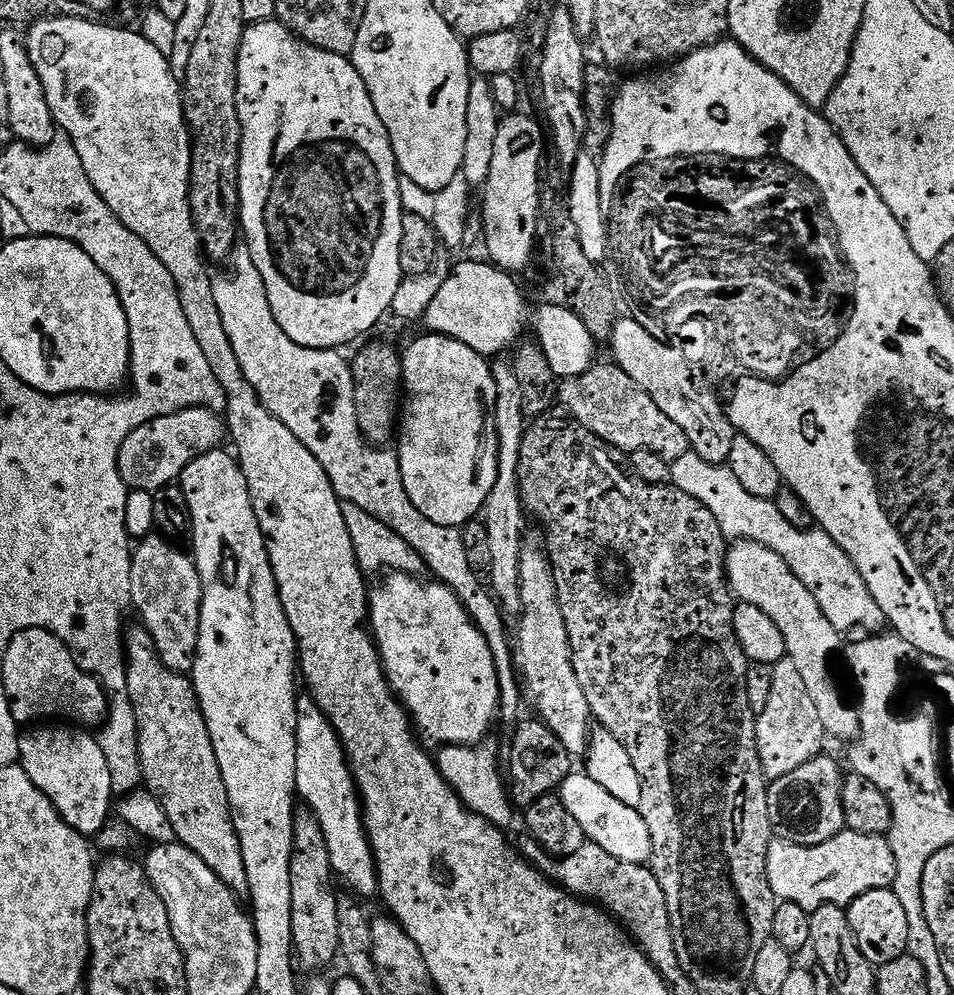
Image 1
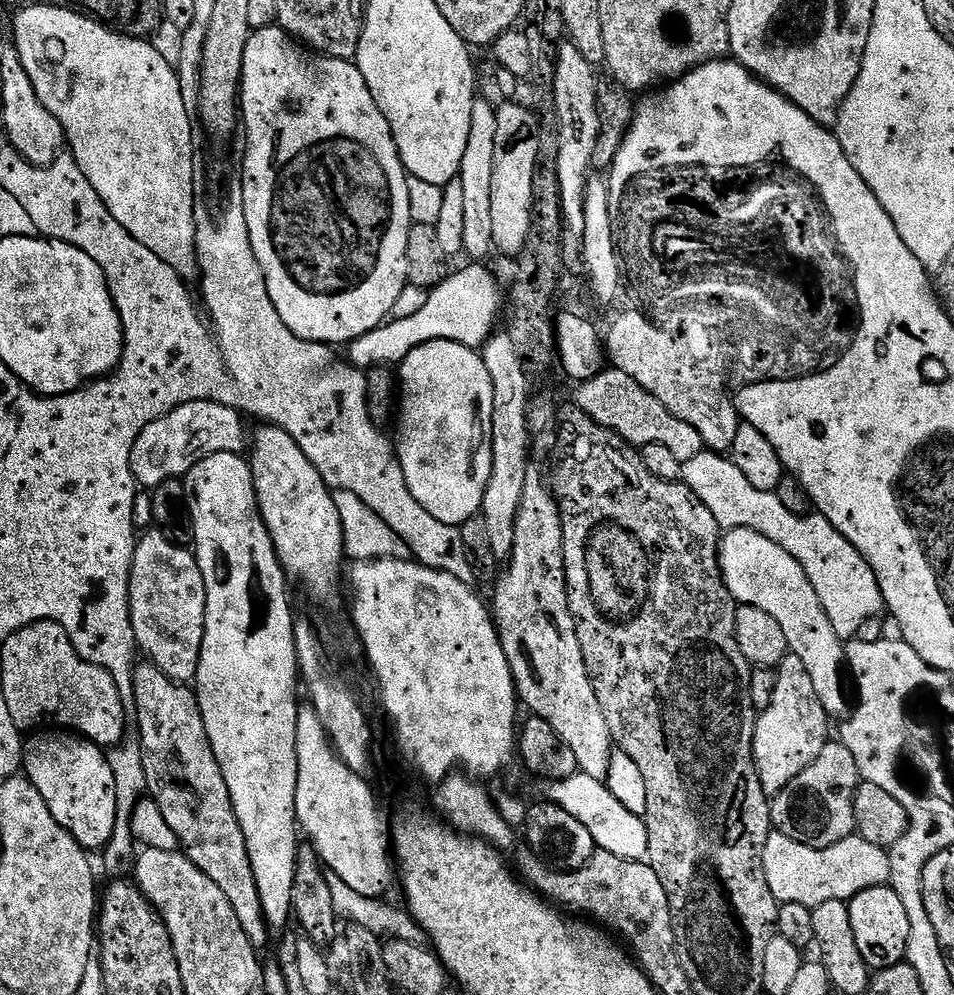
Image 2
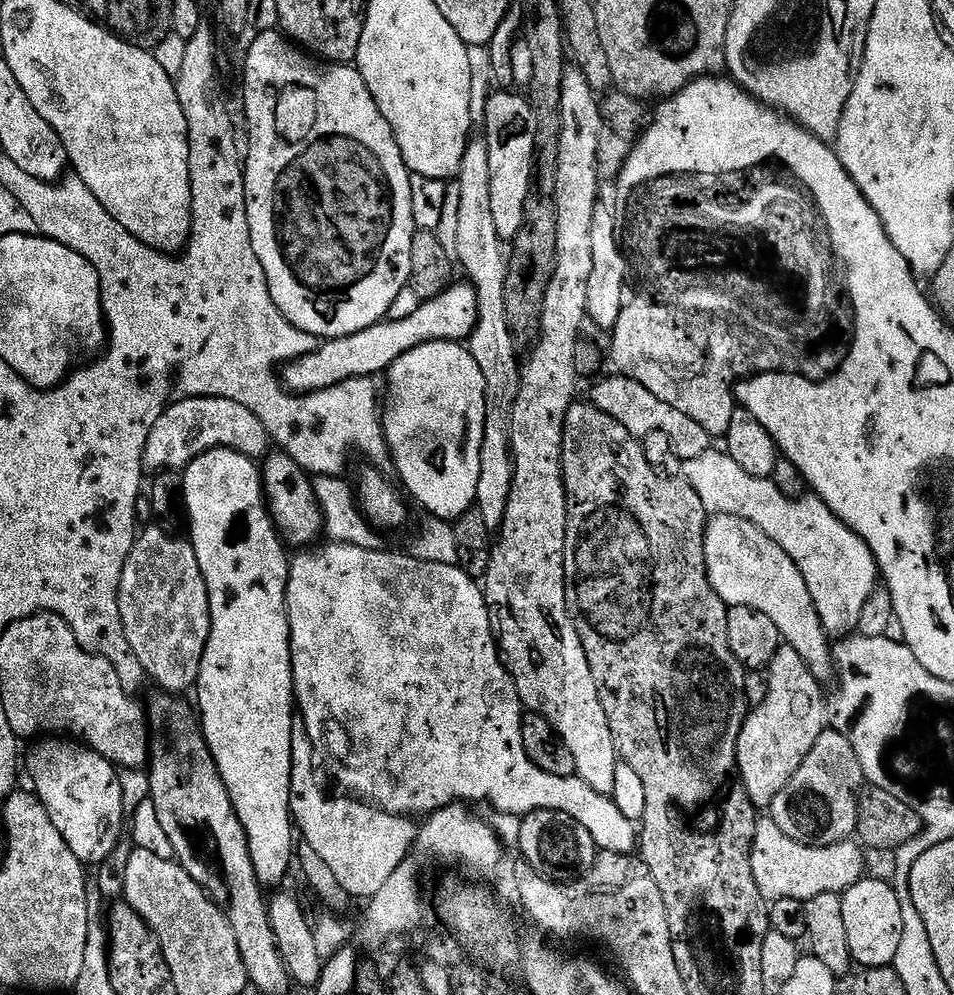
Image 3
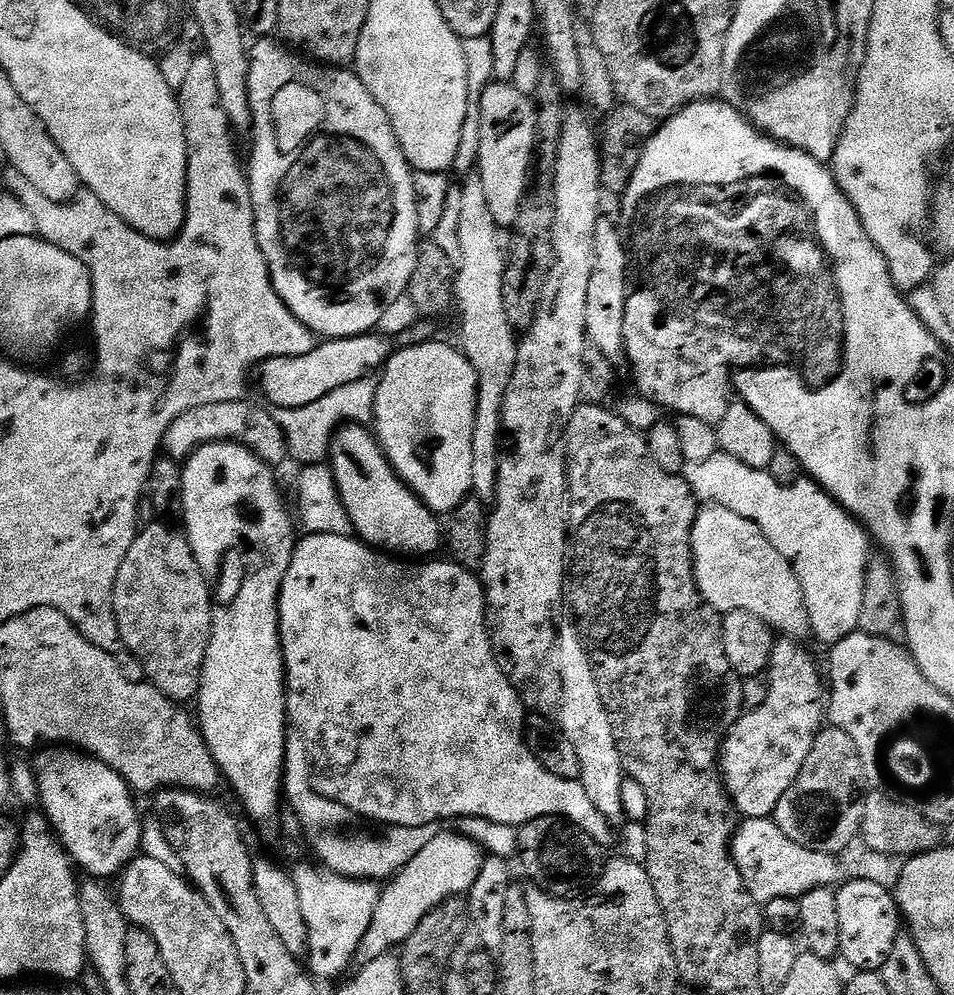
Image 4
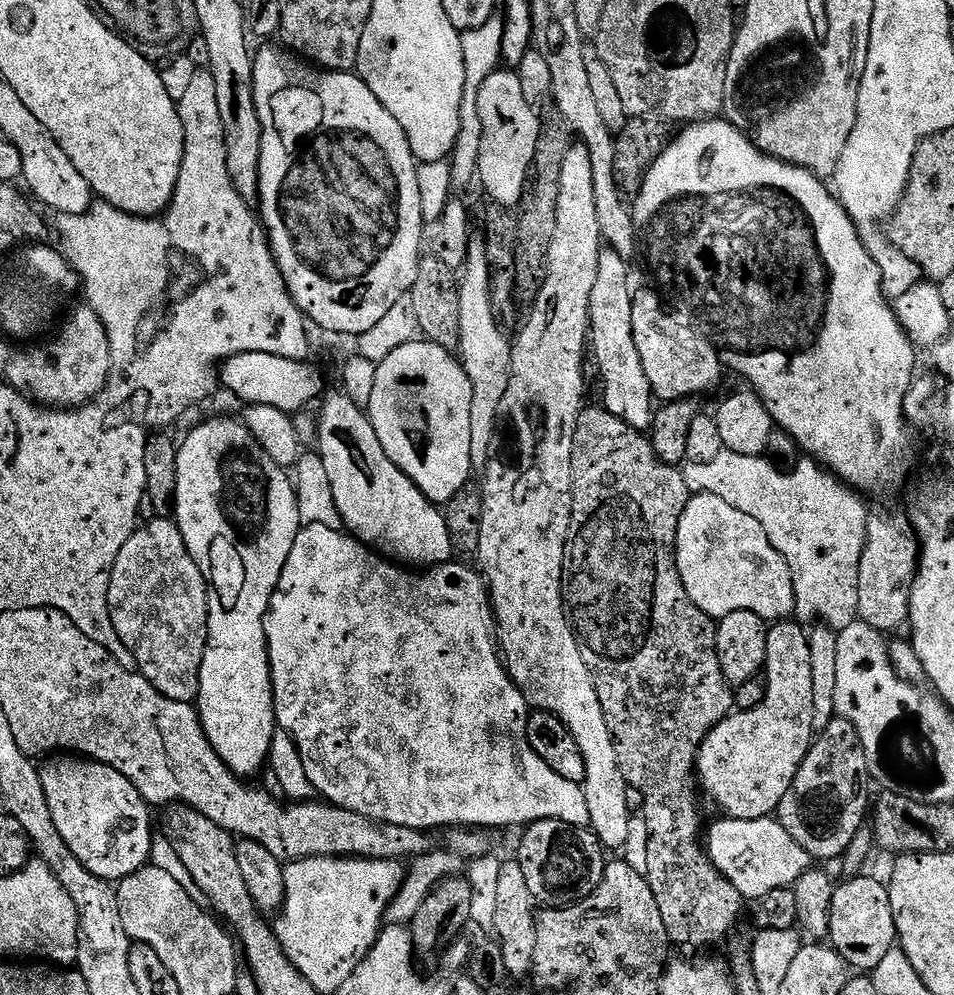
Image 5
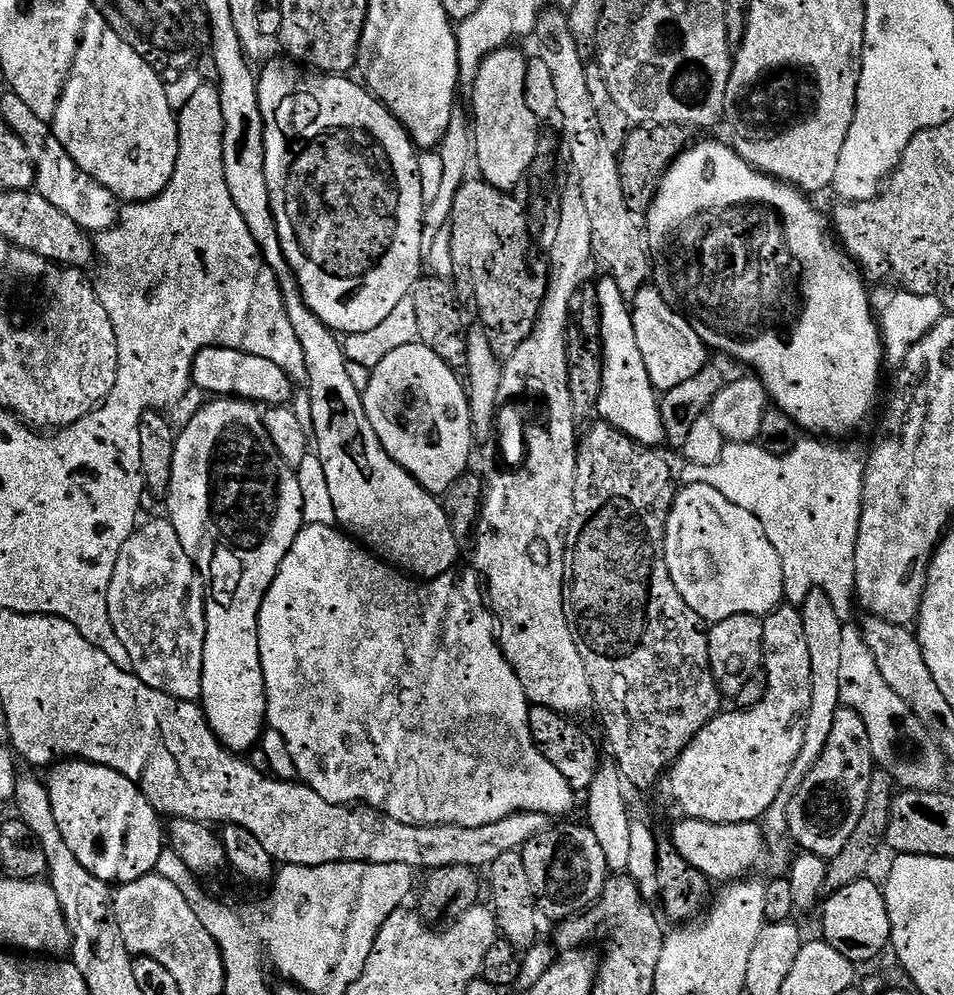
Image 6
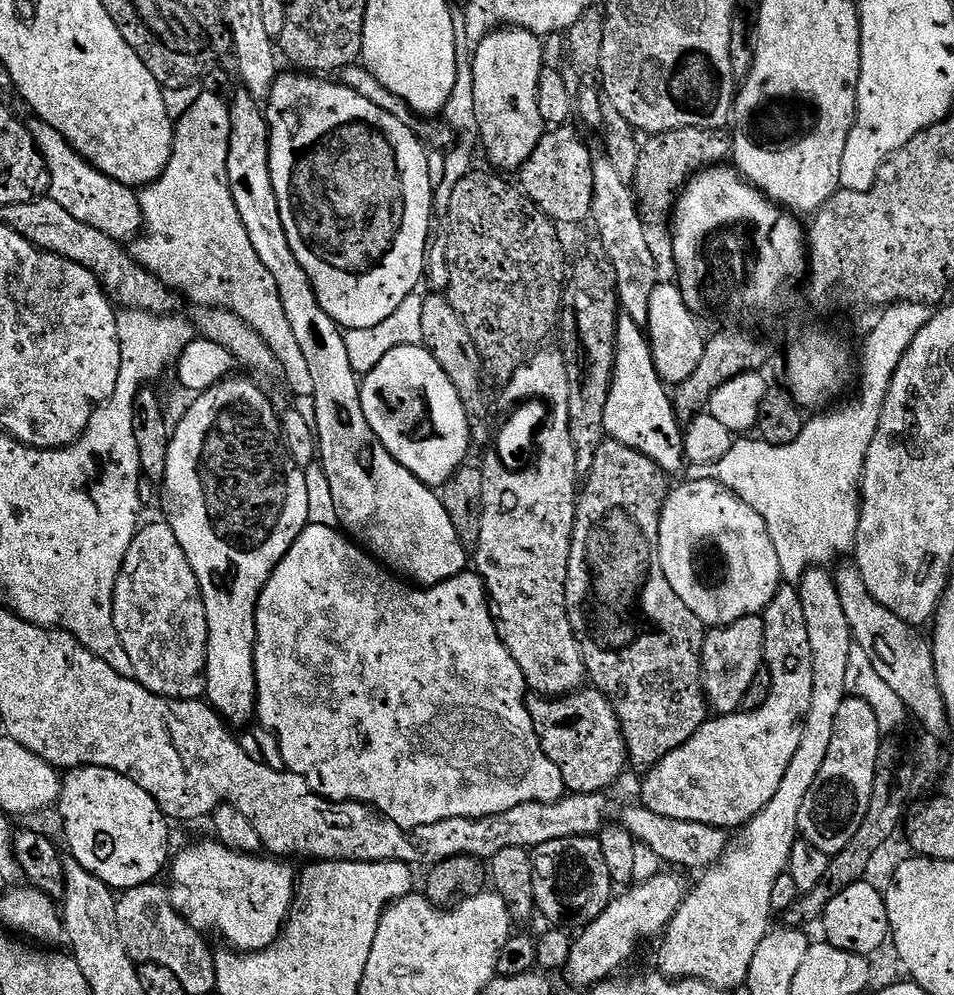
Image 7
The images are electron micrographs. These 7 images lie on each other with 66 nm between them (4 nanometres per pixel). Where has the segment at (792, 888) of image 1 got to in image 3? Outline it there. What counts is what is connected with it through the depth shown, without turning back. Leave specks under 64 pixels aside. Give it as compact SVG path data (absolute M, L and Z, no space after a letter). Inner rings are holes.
M764 818L757 823L752 839L754 882L758 882L758 890L769 902L782 898L807 902L810 898L818 898L818 894L842 894L850 886L854 886L854 882L865 879L864 855L865 849L851 839L821 848L794 842L786 834L782 834L782 830L778 830L775 822Z

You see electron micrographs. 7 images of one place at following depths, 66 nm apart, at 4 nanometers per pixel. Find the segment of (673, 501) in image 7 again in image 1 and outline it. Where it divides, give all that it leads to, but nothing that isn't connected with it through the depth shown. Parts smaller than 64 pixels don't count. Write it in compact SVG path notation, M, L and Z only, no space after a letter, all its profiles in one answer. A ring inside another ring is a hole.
M735 541L728 549L726 567L728 583L737 601L758 606L758 610L770 614L774 626L782 630L787 655L794 666L802 670L802 678L806 678L806 690L810 690L810 698L814 698L814 706L818 706L818 718L822 718L825 733L847 742L855 741L860 735L860 713L840 697L836 680L828 669L828 659L839 650L842 634L830 626L830 618L822 614L814 594L810 594L781 556L758 542Z

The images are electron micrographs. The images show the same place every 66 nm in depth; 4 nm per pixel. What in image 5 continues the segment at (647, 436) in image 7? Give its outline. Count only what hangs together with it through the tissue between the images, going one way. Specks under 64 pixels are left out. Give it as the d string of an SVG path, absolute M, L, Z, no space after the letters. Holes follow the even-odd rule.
M611 250L601 251L598 258L598 279L594 282L594 294L590 294L590 352L596 355L600 367L600 380L604 383L602 407L610 414L622 418L630 427L648 430L652 427L654 397L652 387L642 370L642 358L638 358L638 346L634 346L634 318L628 277L630 264L625 257Z

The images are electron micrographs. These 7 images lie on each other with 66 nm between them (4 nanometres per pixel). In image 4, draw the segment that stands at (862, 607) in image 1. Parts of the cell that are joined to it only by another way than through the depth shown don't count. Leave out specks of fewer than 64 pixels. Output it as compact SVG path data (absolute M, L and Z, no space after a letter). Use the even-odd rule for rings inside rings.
M719 450L706 458L706 462L685 463L682 475L697 501L742 514L742 518L754 522L758 530L770 538L778 554L792 561L792 569L802 586L804 605L808 611L808 627L813 637L816 635L825 646L831 646L859 629L862 594L866 590L866 574L870 563L870 537L863 523L851 516L828 491L811 478L801 478L791 486L779 484L765 469L746 466L746 462L738 462L738 458L730 458L730 454Z

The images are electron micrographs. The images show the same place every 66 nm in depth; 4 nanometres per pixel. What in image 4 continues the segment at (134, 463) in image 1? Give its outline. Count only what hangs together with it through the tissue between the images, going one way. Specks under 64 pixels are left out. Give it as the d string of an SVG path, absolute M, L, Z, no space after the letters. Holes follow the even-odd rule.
M247 399L214 402L186 410L184 414L178 414L178 418L174 418L174 422L166 430L163 451L171 459L184 462L203 444L212 444L216 440L234 440L237 444L246 445L251 452L266 463L279 466L283 460L289 459L289 455L288 443L278 426L276 417L267 407L259 408L256 404L248 403Z

